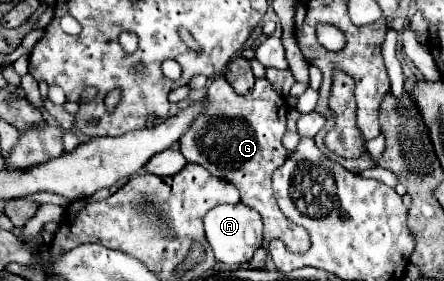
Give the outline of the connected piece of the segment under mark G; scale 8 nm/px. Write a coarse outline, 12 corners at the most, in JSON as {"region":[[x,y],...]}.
{"region":[[224,77],[180,137],[188,163],[238,187],[264,239],[308,249],[272,195],[288,105],[266,79]]}

